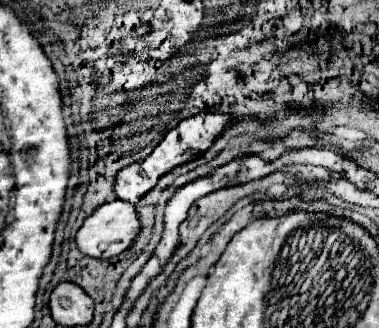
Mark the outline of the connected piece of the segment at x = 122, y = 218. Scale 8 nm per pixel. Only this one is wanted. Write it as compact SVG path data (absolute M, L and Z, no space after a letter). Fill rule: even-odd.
M114 200L114 202L100 206L98 210L94 210L94 214L78 230L76 244L78 244L80 252L86 256L114 258L114 256L122 254L124 250L128 250L134 244L138 234L140 234L140 218L138 218L136 206L122 202L122 200Z

